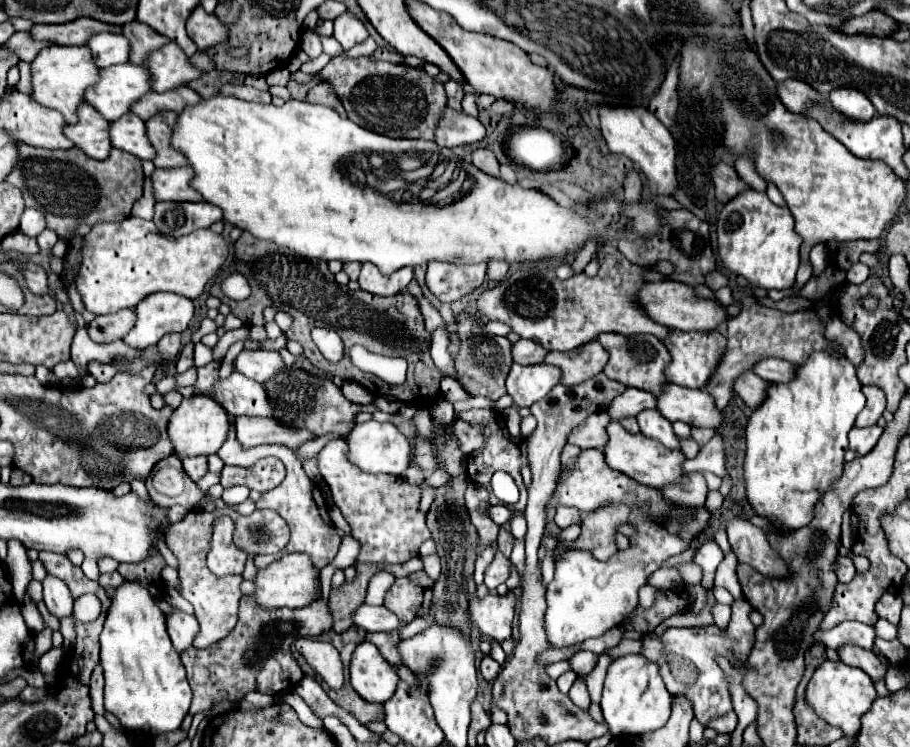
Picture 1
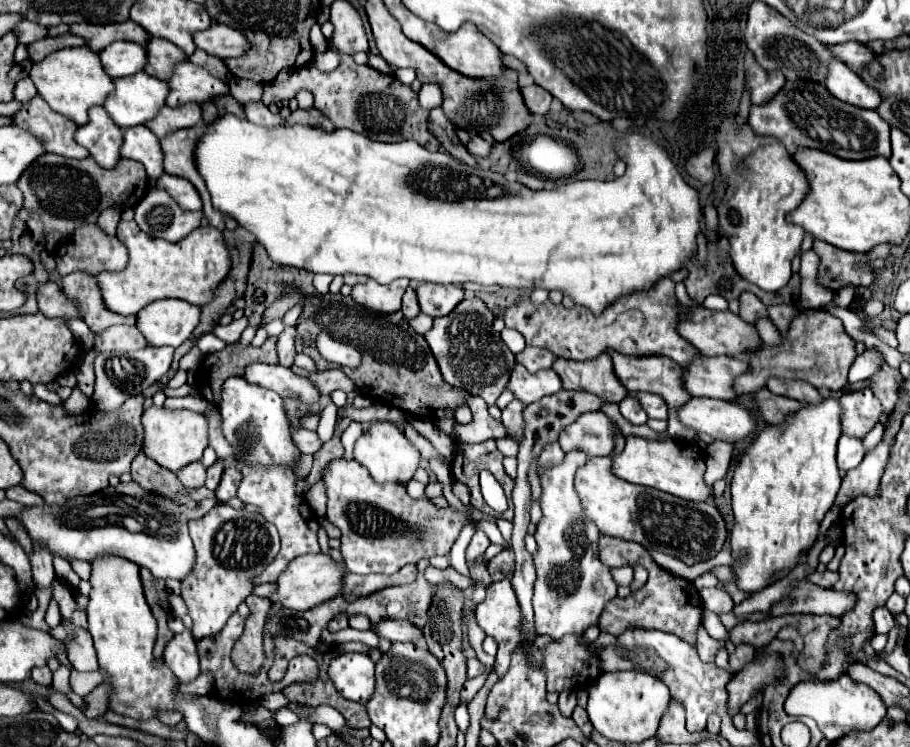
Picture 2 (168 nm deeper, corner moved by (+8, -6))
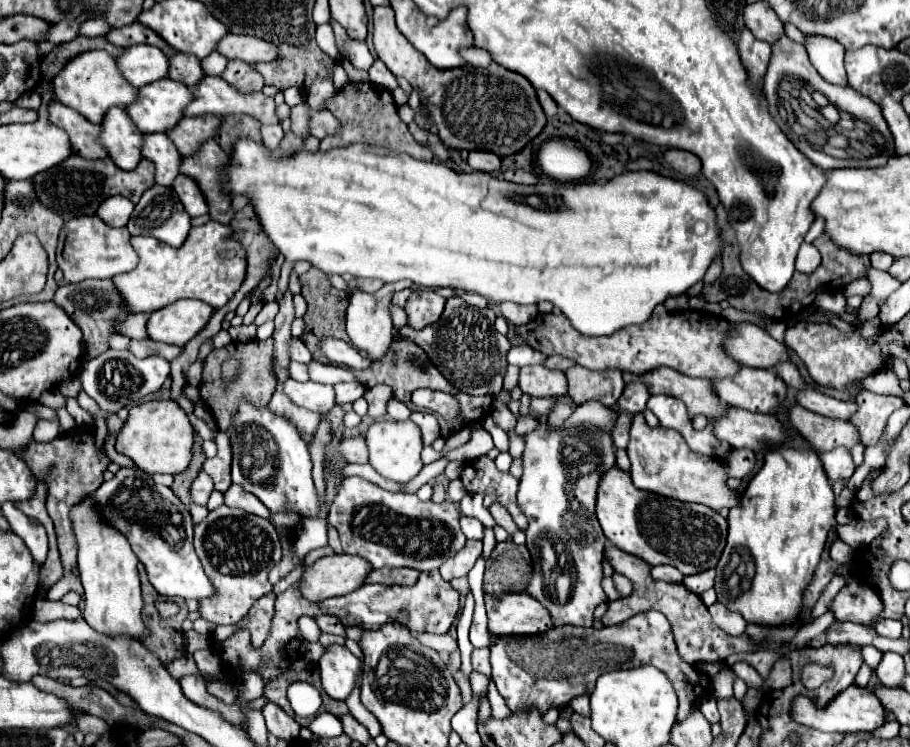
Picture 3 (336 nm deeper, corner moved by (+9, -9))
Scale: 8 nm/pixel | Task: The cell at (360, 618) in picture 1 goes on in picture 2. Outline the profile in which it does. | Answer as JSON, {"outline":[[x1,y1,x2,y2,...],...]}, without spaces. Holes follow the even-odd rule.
{"outline":[[381,620,371,624,371,630,389,642,415,642,421,636,421,630,405,620]]}

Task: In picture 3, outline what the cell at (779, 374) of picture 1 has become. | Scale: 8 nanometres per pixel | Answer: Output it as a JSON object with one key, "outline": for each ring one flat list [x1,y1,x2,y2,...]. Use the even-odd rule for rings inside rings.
{"outline":[[812,389,800,391,798,403,818,415,824,415,830,419,842,419,842,421,850,421,850,417,858,411,858,405,854,401,840,401,836,397,830,397]]}

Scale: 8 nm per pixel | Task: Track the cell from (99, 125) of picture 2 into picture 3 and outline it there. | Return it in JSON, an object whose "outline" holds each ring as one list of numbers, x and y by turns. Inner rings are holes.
{"outline":[[112,107,104,117,100,143,108,147,110,157,120,169,132,171,144,159,144,133,134,125,128,111,122,107]]}

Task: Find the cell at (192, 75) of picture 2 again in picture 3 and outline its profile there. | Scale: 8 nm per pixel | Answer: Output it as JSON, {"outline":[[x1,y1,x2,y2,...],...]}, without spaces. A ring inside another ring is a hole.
{"outline":[[204,77,194,87,196,99,186,107,186,117,198,115,252,115,262,125,280,123,272,97,264,97,260,91,242,93,222,77]]}

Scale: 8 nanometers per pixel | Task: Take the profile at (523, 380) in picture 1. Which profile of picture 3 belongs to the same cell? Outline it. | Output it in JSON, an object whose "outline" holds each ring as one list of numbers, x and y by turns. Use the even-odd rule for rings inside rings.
{"outline":[[542,365,522,367,518,385,530,397,554,397,568,393,568,381,562,371,554,371]]}

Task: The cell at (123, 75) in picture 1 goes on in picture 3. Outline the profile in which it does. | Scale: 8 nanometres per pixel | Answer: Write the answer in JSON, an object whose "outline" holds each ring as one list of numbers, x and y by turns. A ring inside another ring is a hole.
{"outline":[[160,79,140,89,138,101,128,107,128,113,144,133,170,131,184,117,184,109,192,99,194,95,184,83]]}

